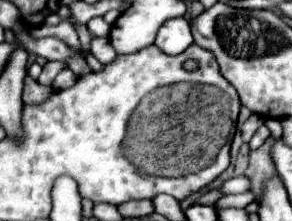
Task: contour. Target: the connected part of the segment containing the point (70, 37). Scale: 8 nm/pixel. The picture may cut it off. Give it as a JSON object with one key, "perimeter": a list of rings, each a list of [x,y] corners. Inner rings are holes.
{"perimeter":[[[62,20],[58,26],[50,26],[50,24],[42,24],[40,28],[32,28],[30,34],[46,34],[46,36],[56,36],[60,38],[64,44],[68,44],[72,50],[76,50],[78,54],[84,54],[82,46],[80,46],[80,40],[78,40],[78,34],[74,30],[74,26],[66,20]]]}

